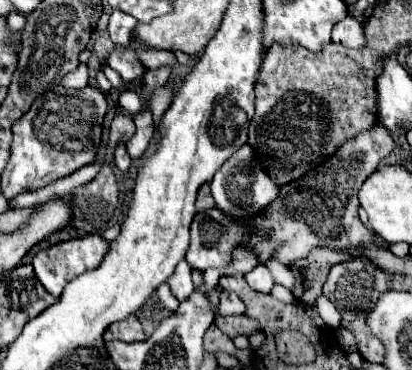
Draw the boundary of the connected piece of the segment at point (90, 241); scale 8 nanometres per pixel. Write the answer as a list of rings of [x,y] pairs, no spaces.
[[[86,235],[82,239],[70,239],[70,241],[40,249],[32,259],[32,267],[34,267],[38,281],[44,285],[44,289],[48,293],[52,293],[54,297],[60,297],[66,283],[88,269],[96,269],[96,265],[100,265],[100,261],[108,253],[108,249],[110,249],[110,241],[106,241],[102,235]]]

